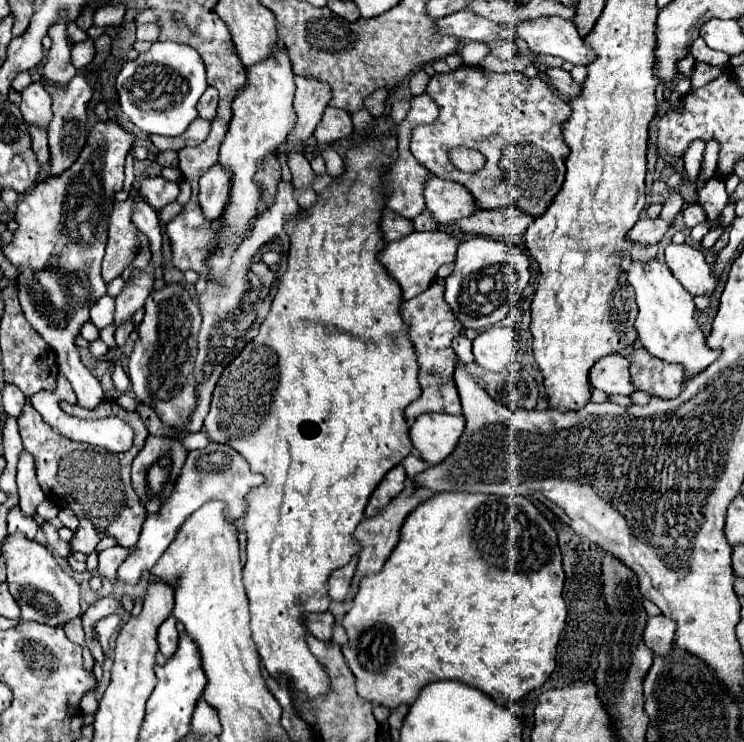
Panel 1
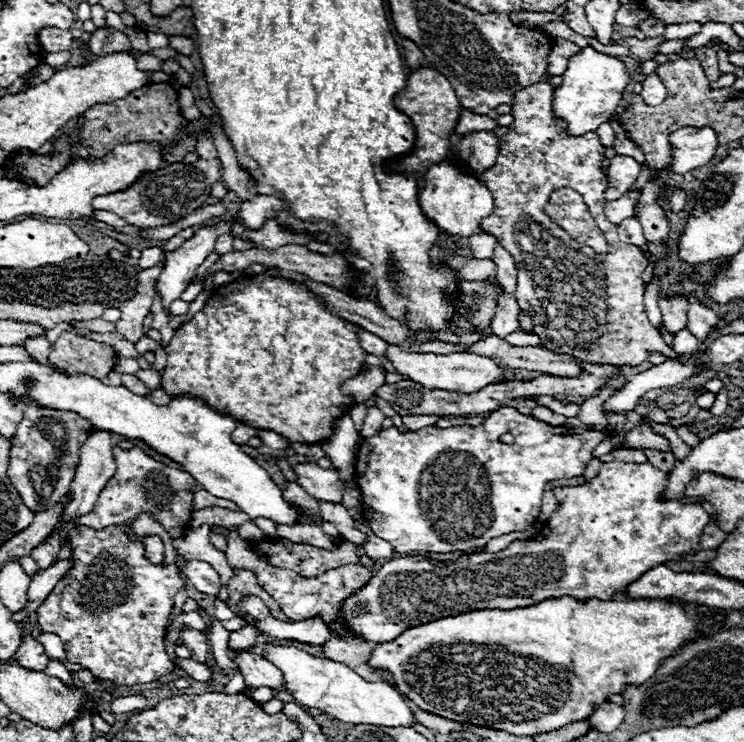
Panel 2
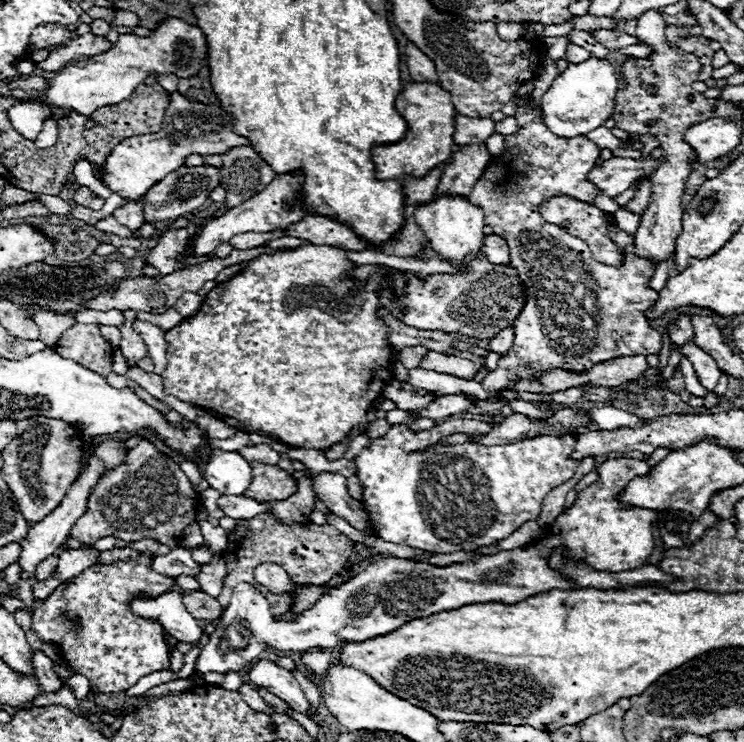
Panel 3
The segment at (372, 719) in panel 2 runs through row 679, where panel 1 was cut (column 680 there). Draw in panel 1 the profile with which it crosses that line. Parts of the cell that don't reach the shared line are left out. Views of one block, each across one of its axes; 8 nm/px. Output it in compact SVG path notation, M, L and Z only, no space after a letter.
M624 258L622 270L628 274L628 282L636 290L636 302L638 302L640 314L634 326L642 346L666 362L682 364L684 380L692 378L694 374L710 366L718 358L718 350L706 348L704 334L694 318L696 316L694 296L686 288L682 288L682 284L672 276L670 268L662 264L658 258L650 262Z

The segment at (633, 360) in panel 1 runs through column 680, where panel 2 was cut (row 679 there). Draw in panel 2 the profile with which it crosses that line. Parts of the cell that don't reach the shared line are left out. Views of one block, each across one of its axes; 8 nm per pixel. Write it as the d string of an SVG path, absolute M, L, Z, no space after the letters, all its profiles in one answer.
M334 634L332 640L328 644L324 644L322 648L324 648L326 658L348 664L352 670L360 672L360 676L364 676L366 680L384 680L384 682L392 684L392 680L390 680L390 676L386 672L370 670L370 666L366 664L374 644L370 644L370 642L362 640L362 638Z

